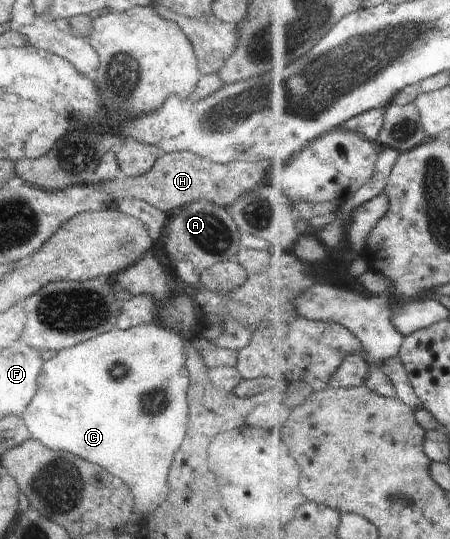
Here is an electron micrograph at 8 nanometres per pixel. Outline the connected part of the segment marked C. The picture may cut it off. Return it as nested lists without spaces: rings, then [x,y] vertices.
[[[150,322],[140,324],[140,327],[134,327],[134,329],[128,329],[128,331],[118,331],[116,329],[116,331],[104,333],[104,335],[97,335],[74,347],[59,351],[56,357],[44,362],[42,375],[38,377],[38,393],[22,412],[22,421],[30,429],[32,437],[48,449],[72,453],[72,455],[78,456],[83,460],[103,467],[106,471],[121,479],[130,488],[133,495],[133,500],[135,501],[134,511],[139,513],[142,518],[164,504],[167,497],[171,494],[172,489],[167,481],[167,473],[172,465],[175,453],[180,449],[187,433],[187,423],[189,421],[187,391],[190,385],[190,376],[185,366],[187,358],[185,351],[186,341],[188,340],[189,338],[177,331],[166,329],[166,325],[162,323]]]

